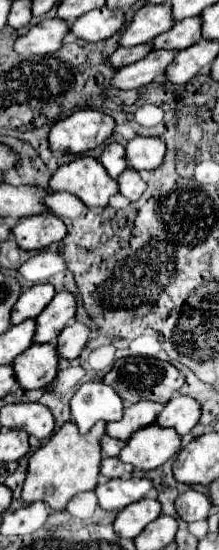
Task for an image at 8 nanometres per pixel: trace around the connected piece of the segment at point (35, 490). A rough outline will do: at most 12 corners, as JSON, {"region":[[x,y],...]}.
{"region":[[65,423],[29,459],[21,499],[55,511],[97,487],[105,423]]}

